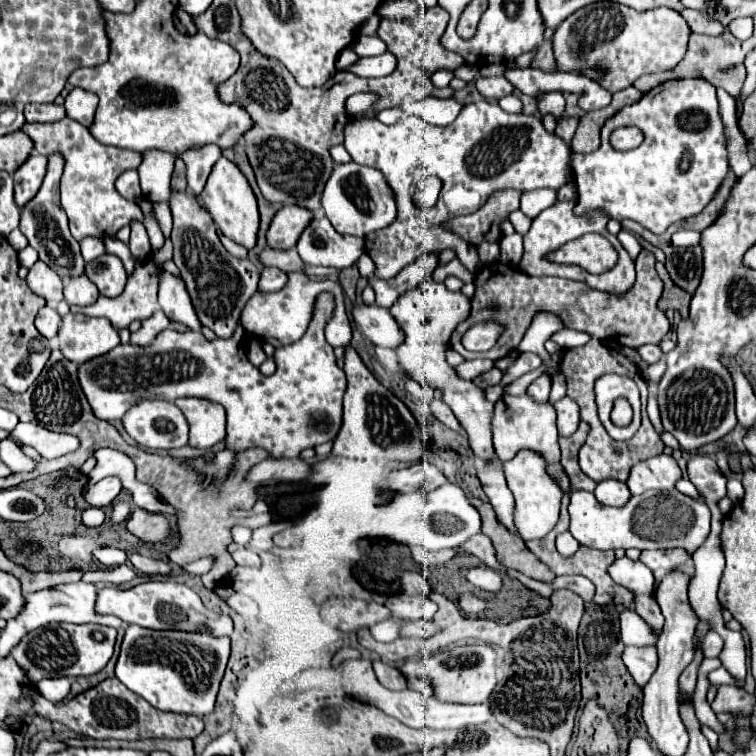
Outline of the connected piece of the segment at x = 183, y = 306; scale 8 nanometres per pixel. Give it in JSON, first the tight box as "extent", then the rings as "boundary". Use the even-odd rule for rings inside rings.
{"extent":[158,273,202,331],"boundary":[[[166,273],[160,279],[158,303],[160,303],[160,309],[166,313],[166,317],[170,321],[182,323],[190,331],[200,331],[202,329],[202,323],[200,323],[192,303],[188,303],[188,291],[186,291],[182,279]]]}

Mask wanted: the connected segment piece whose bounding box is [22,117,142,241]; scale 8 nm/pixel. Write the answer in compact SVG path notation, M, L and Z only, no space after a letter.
M70 117L50 125L24 123L22 131L32 139L33 149L39 151L40 155L48 157L52 151L60 151L66 159L64 175L60 181L60 193L62 193L62 207L68 215L70 231L76 241L82 241L84 237L104 239L116 235L118 229L128 225L132 219L142 219L140 207L134 201L120 197L114 187L114 181L122 171L136 169L140 165L142 159L140 153L98 143L86 127L82 127L78 121Z

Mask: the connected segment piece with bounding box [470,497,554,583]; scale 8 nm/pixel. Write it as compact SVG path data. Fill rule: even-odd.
M476 497L470 499L470 503L478 509L480 517L482 517L482 533L488 535L492 539L492 545L496 549L496 559L510 569L516 569L536 581L542 583L552 583L554 573L550 573L548 567L544 567L544 563L540 563L524 545L522 539L516 539L510 531L506 531L504 527L500 527L500 523L494 517L492 505L484 503Z

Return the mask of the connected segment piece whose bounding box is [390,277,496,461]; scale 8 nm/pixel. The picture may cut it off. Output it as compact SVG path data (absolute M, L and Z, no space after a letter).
M424 277L424 283L398 297L390 313L406 333L404 343L396 349L400 367L406 369L408 375L412 375L418 383L426 381L430 387L438 387L444 391L444 403L454 411L456 419L468 433L474 455L484 461L492 461L496 459L496 451L492 445L494 403L486 399L484 389L476 387L472 381L462 381L444 359L448 335L456 329L460 321L468 317L468 307L470 307L470 299L466 295L452 293L442 283L434 283L430 277Z

